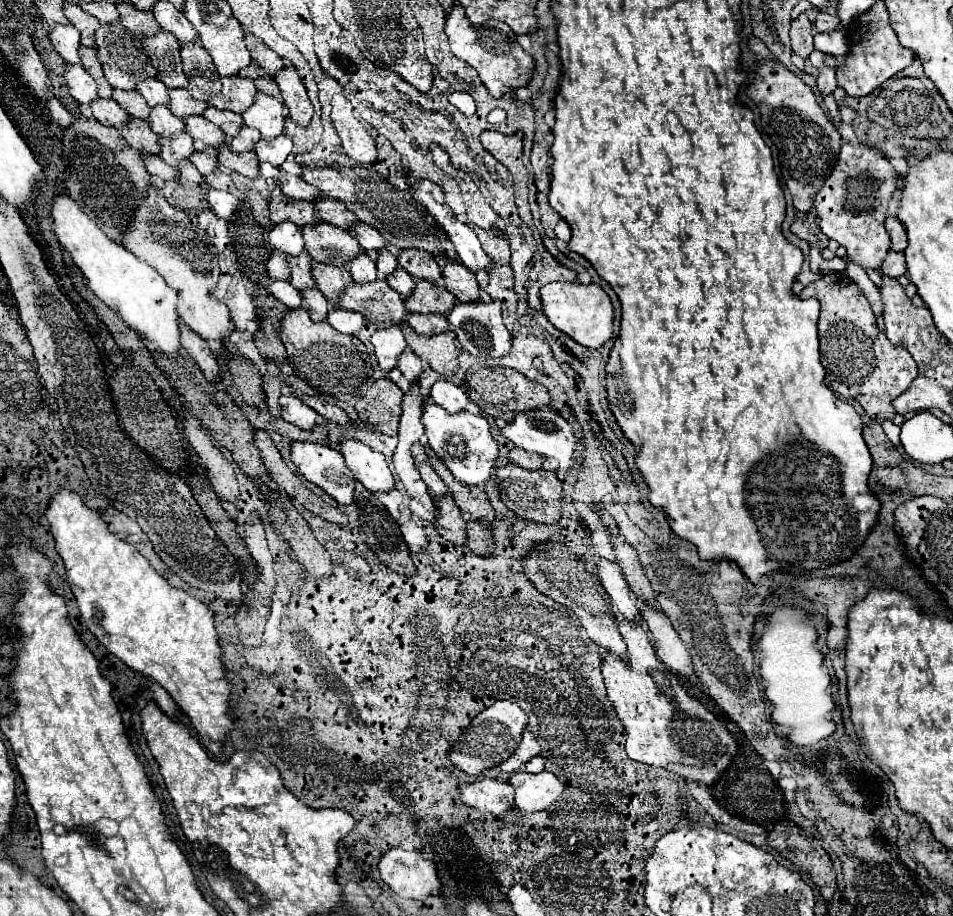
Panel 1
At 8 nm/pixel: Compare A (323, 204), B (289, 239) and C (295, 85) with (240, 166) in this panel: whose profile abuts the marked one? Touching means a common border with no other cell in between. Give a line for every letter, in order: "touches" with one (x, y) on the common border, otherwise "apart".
A: apart
B: apart
C: apart

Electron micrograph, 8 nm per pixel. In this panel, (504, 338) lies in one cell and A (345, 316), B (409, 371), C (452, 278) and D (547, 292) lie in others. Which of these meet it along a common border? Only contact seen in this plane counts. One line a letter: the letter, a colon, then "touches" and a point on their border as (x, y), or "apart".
A: apart
B: apart
C: touches (470, 302)
D: apart

